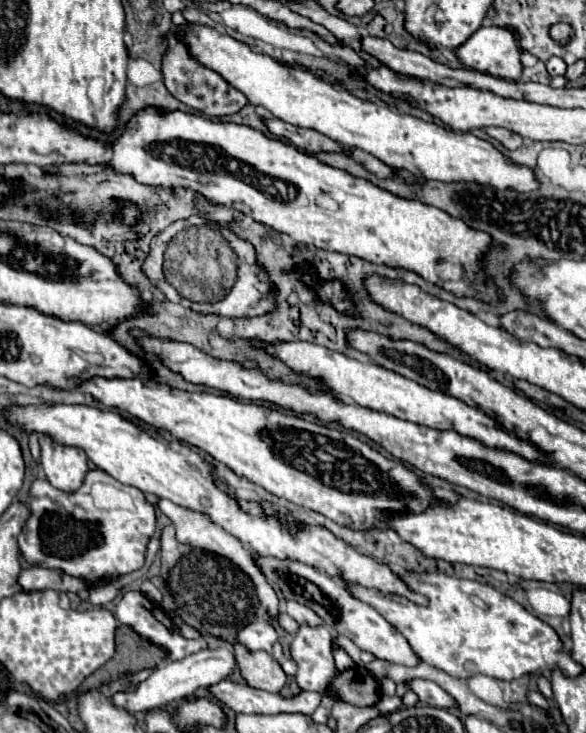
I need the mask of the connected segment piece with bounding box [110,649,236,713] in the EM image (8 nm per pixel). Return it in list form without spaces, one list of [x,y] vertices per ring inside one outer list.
[[[206,649],[206,651],[198,651],[186,659],[180,661],[170,661],[170,663],[162,663],[162,667],[156,667],[156,671],[142,683],[138,683],[134,689],[128,691],[118,691],[110,697],[112,705],[118,709],[124,709],[128,713],[142,713],[142,711],[150,711],[154,707],[166,705],[174,699],[184,699],[190,693],[194,693],[198,687],[208,687],[212,683],[218,683],[220,679],[226,679],[232,669],[234,669],[234,653],[228,649]]]

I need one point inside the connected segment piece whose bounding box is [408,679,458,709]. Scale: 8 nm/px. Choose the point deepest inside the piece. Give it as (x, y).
(430, 694)

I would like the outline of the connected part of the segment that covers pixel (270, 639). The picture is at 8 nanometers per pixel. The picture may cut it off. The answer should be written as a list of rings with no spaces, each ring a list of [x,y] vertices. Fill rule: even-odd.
[[[256,621],[246,625],[238,637],[240,637],[240,643],[244,643],[250,651],[262,649],[268,653],[272,653],[272,645],[278,641],[278,633],[274,625],[268,621]]]

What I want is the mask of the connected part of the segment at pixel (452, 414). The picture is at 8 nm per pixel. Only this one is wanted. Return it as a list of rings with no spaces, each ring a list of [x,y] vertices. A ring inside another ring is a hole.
[[[252,339],[250,345],[254,349],[264,349],[268,355],[276,357],[278,361],[286,363],[292,371],[304,373],[312,379],[322,381],[330,393],[338,397],[352,399],[354,403],[362,407],[374,407],[374,411],[386,411],[388,415],[398,415],[400,419],[410,419],[412,423],[422,423],[426,427],[438,427],[454,429],[460,435],[470,435],[472,439],[482,439],[482,443],[490,443],[490,447],[506,447],[506,451],[518,451],[518,455],[526,455],[526,459],[542,459],[530,443],[522,443],[516,435],[510,435],[498,421],[488,417],[484,411],[478,411],[476,407],[470,407],[462,403],[460,399],[454,399],[452,395],[446,395],[442,391],[432,391],[428,387],[422,387],[390,369],[384,369],[366,355],[348,347],[343,353],[326,349],[316,343],[306,341],[274,341],[266,343],[260,339]]]

